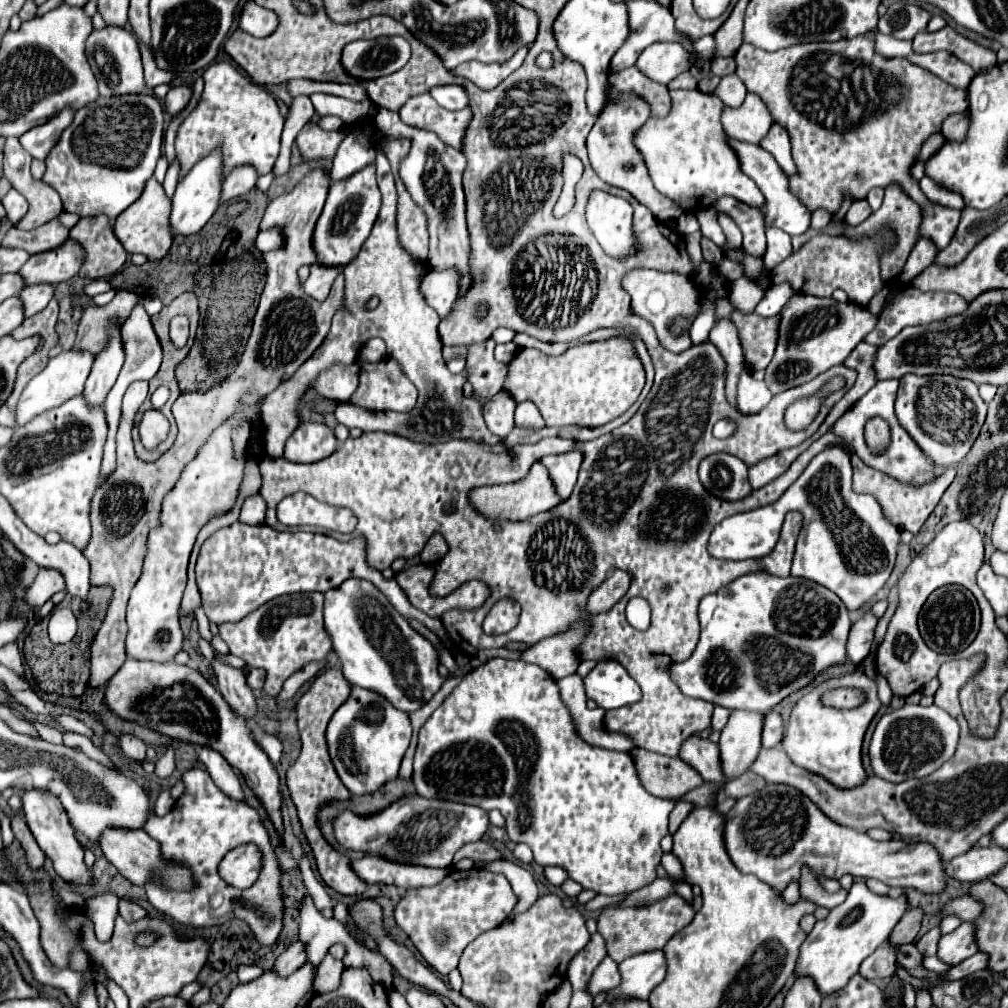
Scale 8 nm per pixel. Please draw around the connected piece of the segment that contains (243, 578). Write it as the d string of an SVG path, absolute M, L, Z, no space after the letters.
M234 522L228 528L218 530L216 534L212 534L204 544L202 550L198 554L198 562L196 562L196 582L202 594L202 606L204 612L208 616L210 622L214 624L224 624L224 622L238 622L244 616L248 616L250 612L254 612L256 608L260 608L262 604L266 604L272 598L284 596L284 594L294 594L294 592L326 592L330 588L336 588L340 582L348 580L348 578L364 578L370 580L376 588L380 588L380 592L390 600L390 604L406 618L416 618L422 624L426 624L442 642L448 642L450 636L446 632L446 628L442 626L440 620L430 618L428 614L420 612L418 608L414 608L404 590L398 586L398 582L394 578L386 580L378 570L372 570L370 566L366 566L366 544L362 538L350 540L350 542L340 542L336 538L330 538L326 534L312 534L312 532L278 532L266 524L260 526L250 526L250 524L242 524L242 522Z

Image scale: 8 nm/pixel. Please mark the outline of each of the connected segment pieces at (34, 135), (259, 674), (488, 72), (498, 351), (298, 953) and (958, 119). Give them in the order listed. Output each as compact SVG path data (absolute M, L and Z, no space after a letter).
M66 108L62 110L58 116L54 116L50 122L36 126L32 130L28 130L26 134L20 136L20 144L24 146L24 150L28 150L34 158L44 160L48 156L48 152L56 146L56 142L60 140L62 130L70 124L74 116L74 110Z
M252 668L250 676L248 676L248 686L250 686L252 690L262 690L262 686L264 686L264 678L266 678L266 672L264 672L264 670Z
M526 46L520 48L514 54L514 58L510 62L504 62L504 64L490 64L488 66L488 64L482 64L482 62L464 62L454 70L454 74L474 82L482 90L492 90L506 78L506 74L512 74L524 62L526 52L528 52Z
M513 342L506 343L506 344L498 344L495 348L494 354L495 357L500 362L509 363L515 356L517 349L518 347Z
M294 942L284 954L280 954L274 962L274 966L270 970L274 970L278 976L290 976L292 972L296 972L300 966L306 964L306 952L304 946L300 942Z
M966 112L964 114L956 114L946 118L944 126L942 126L942 134L946 136L946 140L954 140L954 138L962 138L962 134L966 134Z

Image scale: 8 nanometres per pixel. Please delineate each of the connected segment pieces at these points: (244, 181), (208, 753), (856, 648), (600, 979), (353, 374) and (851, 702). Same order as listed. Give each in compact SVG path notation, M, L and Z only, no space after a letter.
M240 166L238 170L234 170L222 184L222 194L220 194L220 202L218 204L226 204L230 200L236 200L244 194L248 194L254 184L256 184L258 176L254 174L254 170L250 170L250 166Z
M200 748L200 760L206 764L214 784L232 800L236 802L246 802L246 796L244 796L244 790L242 790L242 784L240 784L240 778L234 774L232 766L222 758L222 754L210 750L210 748Z
M866 612L856 624L852 624L846 648L854 664L860 664L868 656L872 642L874 642L876 624L878 624L878 616L874 616L872 612Z
M604 958L598 968L592 972L592 978L586 986L586 992L596 996L600 992L610 990L610 986L618 986L618 964L612 958Z
M330 366L318 374L312 382L312 390L316 390L324 398L336 398L340 402L348 400L358 388L358 366Z
M836 688L822 694L822 704L834 706L834 708L856 708L863 702L864 694L861 690L854 688Z

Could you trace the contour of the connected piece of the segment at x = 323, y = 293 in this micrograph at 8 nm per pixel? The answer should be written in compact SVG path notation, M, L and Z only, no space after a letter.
M312 264L310 266L310 276L308 276L306 284L304 284L304 292L310 298L318 300L318 302L326 300L336 274L338 274L338 270L322 270L322 266L314 266Z

